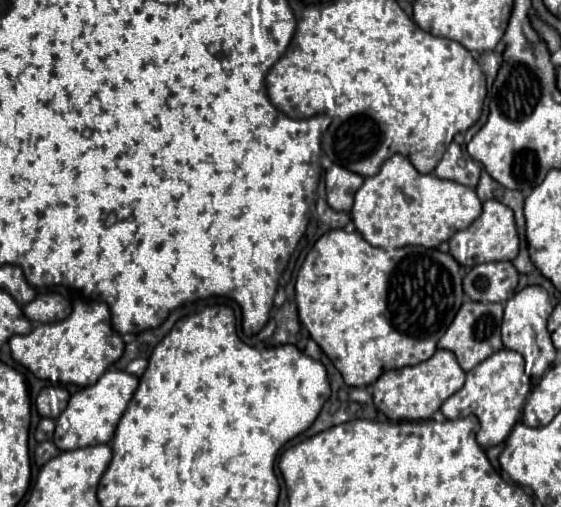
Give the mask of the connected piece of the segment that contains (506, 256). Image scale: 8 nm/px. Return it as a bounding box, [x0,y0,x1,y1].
[450,202,518,266]

